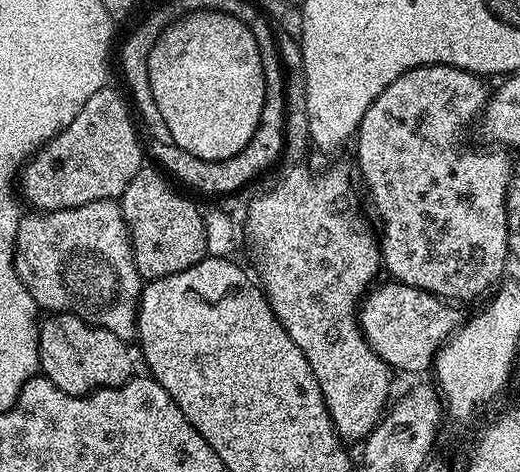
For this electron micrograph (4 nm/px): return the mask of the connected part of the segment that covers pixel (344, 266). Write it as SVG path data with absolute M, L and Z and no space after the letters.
M306 164L297 167L285 175L283 186L275 189L269 197L259 200L258 204L248 204L247 222L242 222L241 233L247 236L247 249L251 252L251 257L255 260L254 272L257 274L258 284L261 286L263 293L267 297L267 301L271 304L271 309L275 312L283 330L289 335L289 339L293 339L293 343L297 343L297 347L301 347L301 351L305 355L305 359L309 363L309 367L313 371L313 375L317 375L317 383L321 387L321 395L325 399L325 407L329 411L331 418L335 420L335 431L339 434L344 442L356 441L362 442L367 434L375 430L379 424L385 410L388 408L389 400L387 396L391 393L391 376L393 370L390 365L386 365L384 361L373 351L373 347L369 347L369 343L363 337L363 331L359 328L358 311L359 306L364 297L367 296L369 290L376 284L375 276L381 273L381 258L379 255L379 243L374 232L367 233L367 225L363 222L363 217L359 214L359 205L355 202L355 189L351 186L351 181L347 178L347 173L343 169L327 169L324 173L314 173Z

